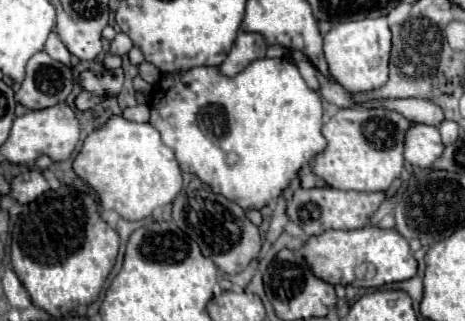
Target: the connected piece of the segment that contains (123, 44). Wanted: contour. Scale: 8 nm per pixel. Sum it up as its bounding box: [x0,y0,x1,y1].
[109,33,131,55]

